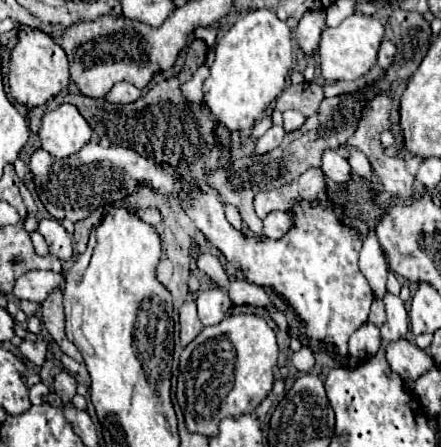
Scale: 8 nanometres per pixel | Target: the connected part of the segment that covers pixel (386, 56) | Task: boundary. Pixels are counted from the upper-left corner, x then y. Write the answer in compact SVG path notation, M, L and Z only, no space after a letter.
M385 39L383 43L381 43L381 49L379 49L379 57L377 57L377 65L383 69L383 71L387 71L391 65L393 65L393 59L395 59L395 45L389 41L389 39Z

